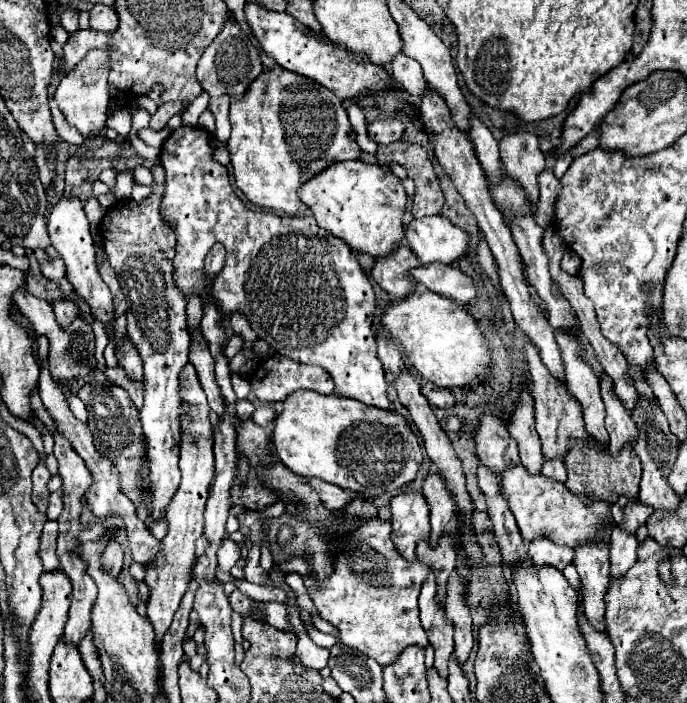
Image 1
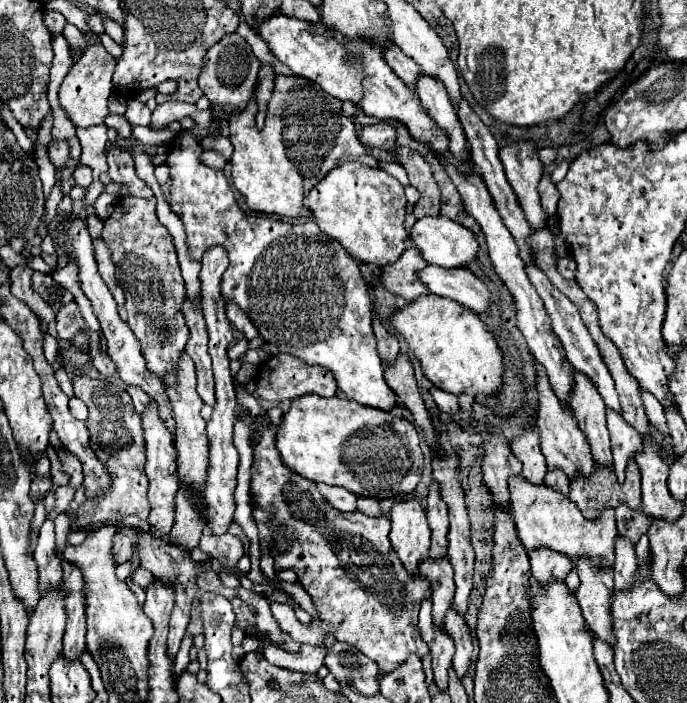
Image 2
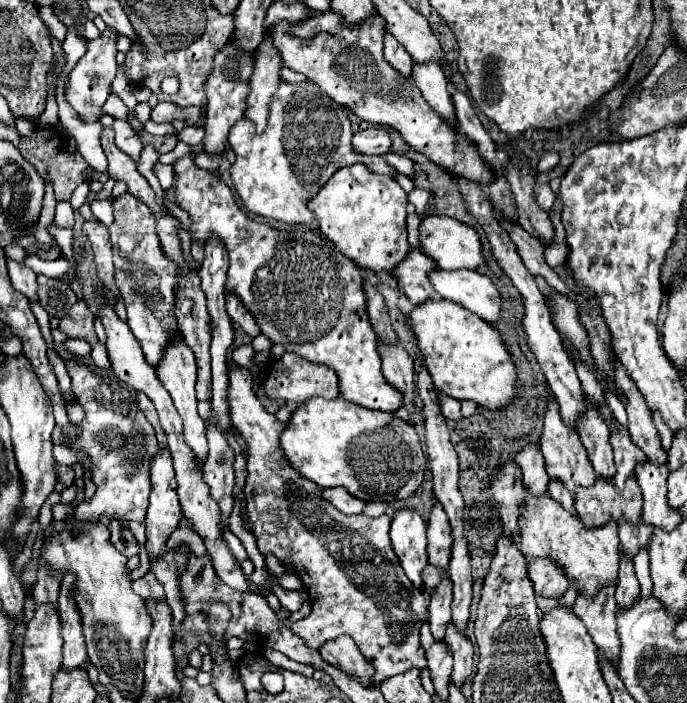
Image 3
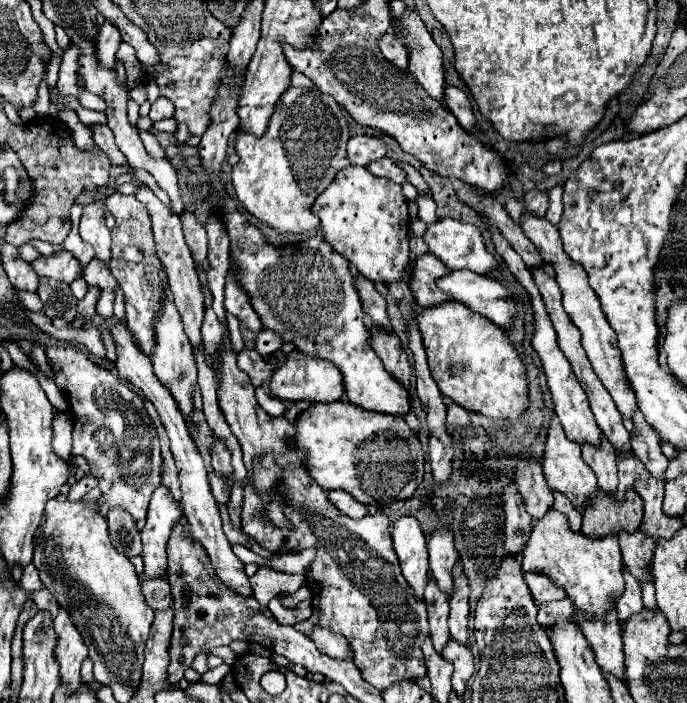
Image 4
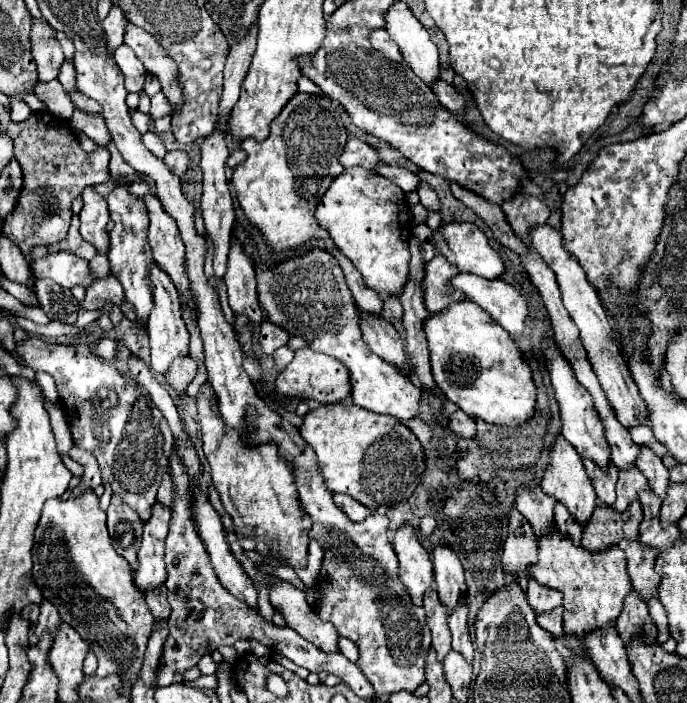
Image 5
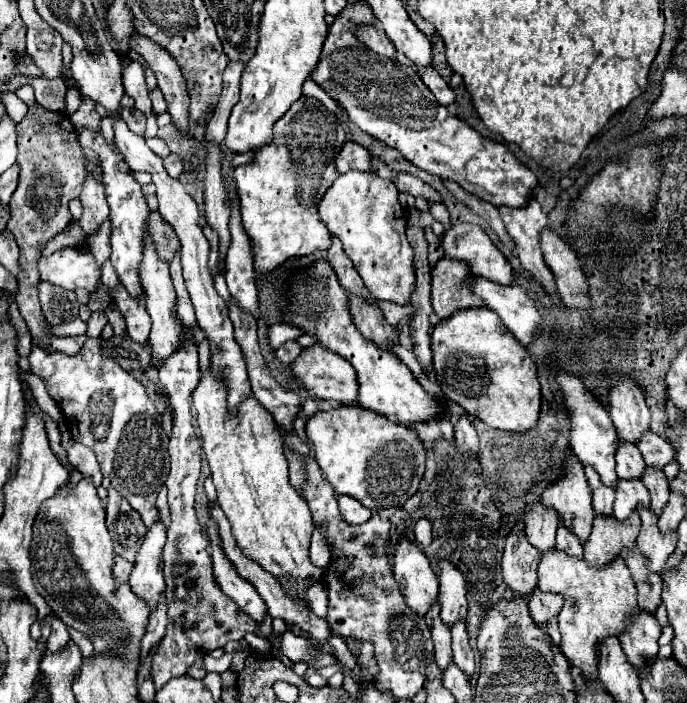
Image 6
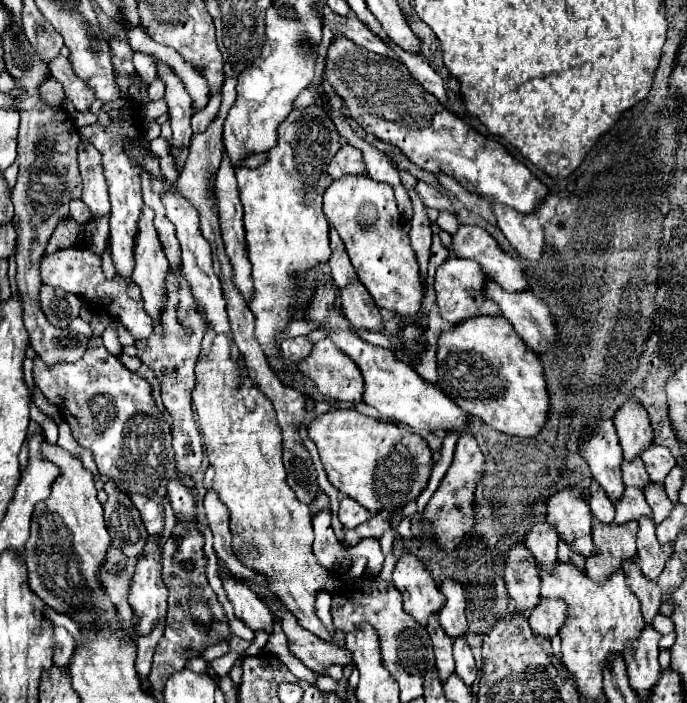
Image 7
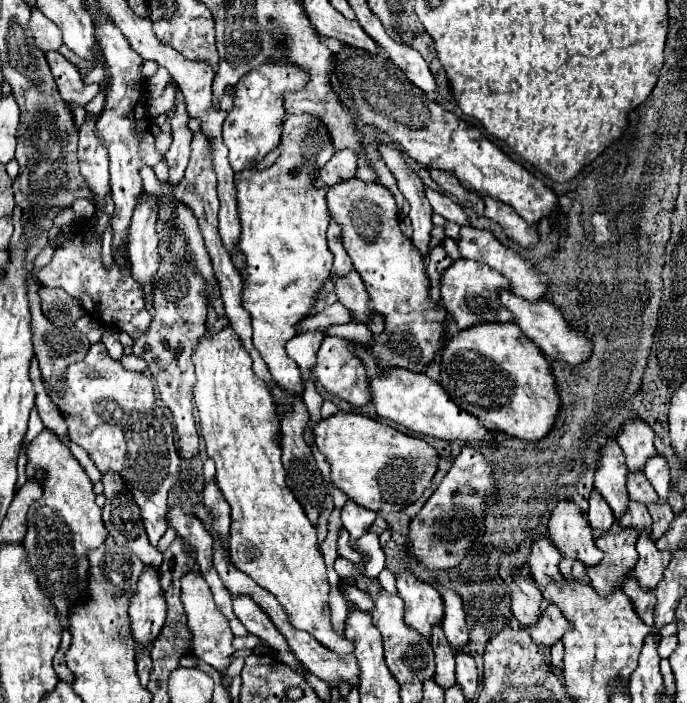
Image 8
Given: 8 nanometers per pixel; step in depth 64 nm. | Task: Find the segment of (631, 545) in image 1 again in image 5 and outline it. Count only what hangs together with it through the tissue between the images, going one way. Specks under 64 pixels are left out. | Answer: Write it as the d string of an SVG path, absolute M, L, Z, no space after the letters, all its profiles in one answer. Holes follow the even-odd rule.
M632 590L626 598L624 598L624 608L622 614L616 620L616 628L624 640L624 644L630 642L630 638L634 634L644 632L646 640L654 640L656 636L656 626L648 614L648 606L644 600L640 600L640 594L636 590Z

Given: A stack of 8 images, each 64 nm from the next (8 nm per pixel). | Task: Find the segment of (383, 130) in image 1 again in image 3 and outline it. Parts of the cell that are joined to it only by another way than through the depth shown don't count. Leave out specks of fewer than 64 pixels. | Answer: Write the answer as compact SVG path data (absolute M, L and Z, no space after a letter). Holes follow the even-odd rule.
M372 126L354 134L352 144L362 154L384 154L390 150L392 140L382 126Z

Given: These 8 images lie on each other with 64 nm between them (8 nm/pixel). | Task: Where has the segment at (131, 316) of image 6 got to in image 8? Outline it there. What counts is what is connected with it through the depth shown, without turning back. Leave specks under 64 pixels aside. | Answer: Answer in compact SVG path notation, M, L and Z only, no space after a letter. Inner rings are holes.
M82 230L76 234L74 240L68 240L60 248L56 248L52 262L38 272L38 280L42 286L62 288L64 292L80 300L84 310L92 318L100 320L106 326L128 332L134 340L136 336L142 336L152 322L152 316L146 308L144 292L140 284L132 278L130 266L120 268L118 264L114 264L110 270L106 270L100 258L100 242L92 236L92 230Z

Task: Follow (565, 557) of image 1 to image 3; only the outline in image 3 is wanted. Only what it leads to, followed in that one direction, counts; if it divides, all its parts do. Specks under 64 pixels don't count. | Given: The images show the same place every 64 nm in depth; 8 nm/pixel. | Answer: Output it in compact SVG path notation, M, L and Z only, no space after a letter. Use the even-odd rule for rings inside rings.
M532 560L532 564L528 564L528 576L534 582L536 594L544 598L562 596L570 582L564 572L560 572L560 568L552 564L552 560Z

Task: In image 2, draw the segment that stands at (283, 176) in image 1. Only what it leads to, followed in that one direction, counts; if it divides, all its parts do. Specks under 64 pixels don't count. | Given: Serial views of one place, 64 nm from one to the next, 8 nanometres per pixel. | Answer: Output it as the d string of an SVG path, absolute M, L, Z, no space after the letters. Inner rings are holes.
M278 74L262 130L254 126L256 112L256 98L252 98L248 108L244 108L244 112L236 112L230 120L230 142L234 146L230 160L232 182L246 198L250 210L290 218L308 216L310 210L304 208L302 198L316 184L316 180L324 178L326 172L350 160L378 166L378 162L356 138L356 128L352 120L344 116L342 102L328 96L328 92L312 80Z

